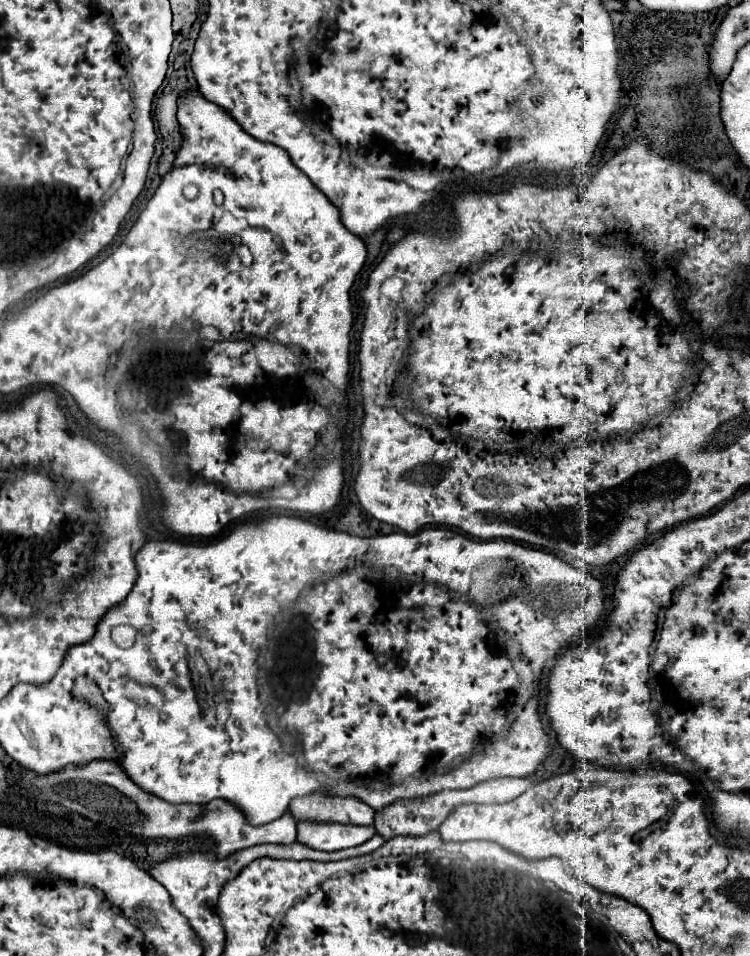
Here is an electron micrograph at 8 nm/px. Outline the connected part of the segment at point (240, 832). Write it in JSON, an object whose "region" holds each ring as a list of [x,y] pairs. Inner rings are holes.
{"region":[[[91,760],[85,766],[69,764],[61,772],[37,774],[23,770],[17,778],[17,788],[27,800],[59,804],[67,810],[79,812],[93,822],[111,822],[123,828],[127,834],[139,834],[145,838],[185,838],[195,834],[207,834],[215,840],[215,852],[219,858],[233,854],[235,850],[257,844],[287,844],[295,842],[295,818],[283,814],[271,824],[251,826],[245,814],[227,800],[211,800],[209,804],[171,804],[155,794],[141,790],[115,760]],[[259,828],[259,832],[255,832]]]}

